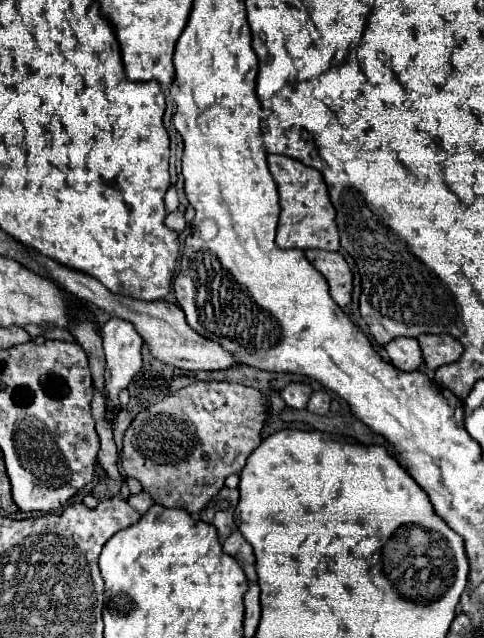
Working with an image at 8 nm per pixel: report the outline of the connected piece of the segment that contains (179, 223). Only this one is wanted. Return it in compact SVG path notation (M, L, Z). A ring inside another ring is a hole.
M175 210L175 212L171 212L169 216L167 216L167 226L171 228L171 230L175 230L175 232L183 232L185 230L185 218L183 218L183 212L181 210Z

